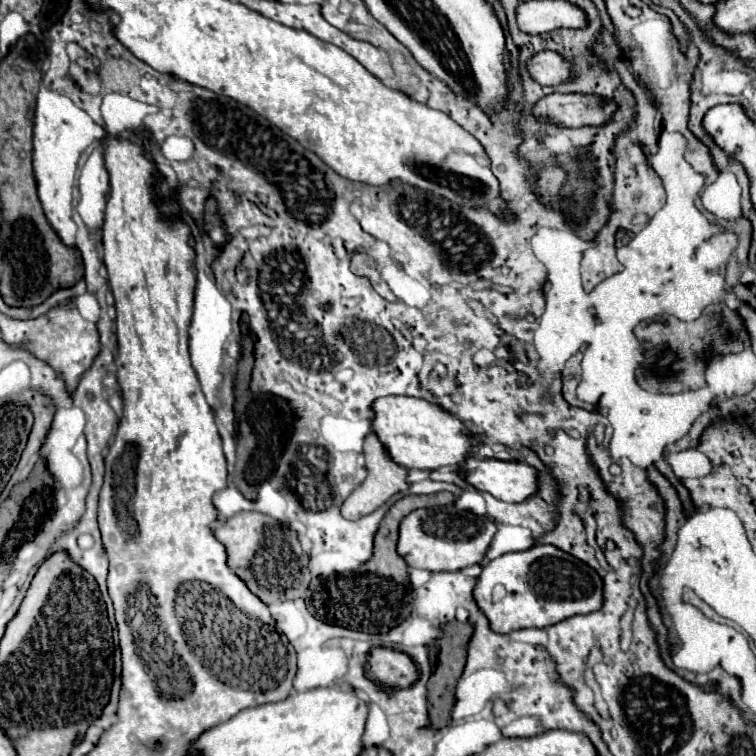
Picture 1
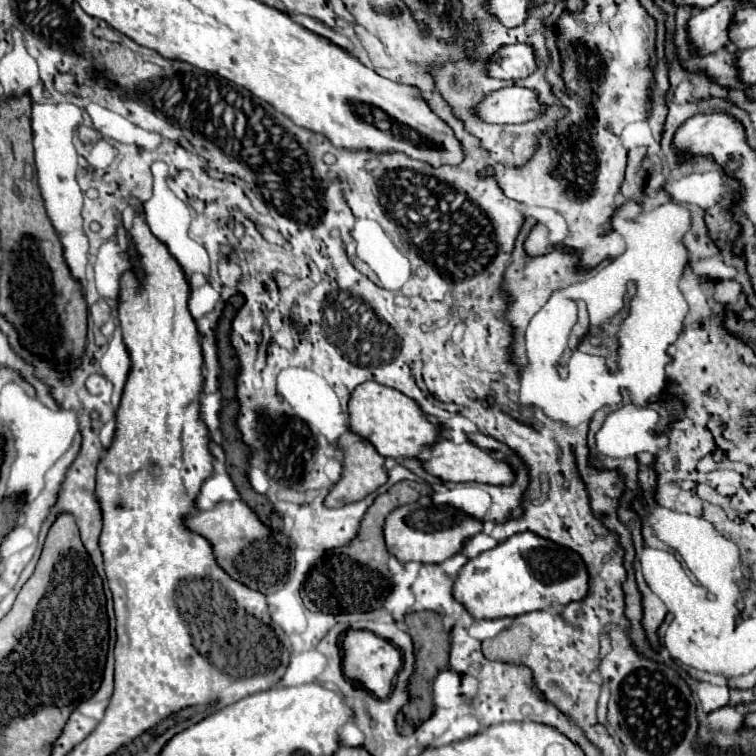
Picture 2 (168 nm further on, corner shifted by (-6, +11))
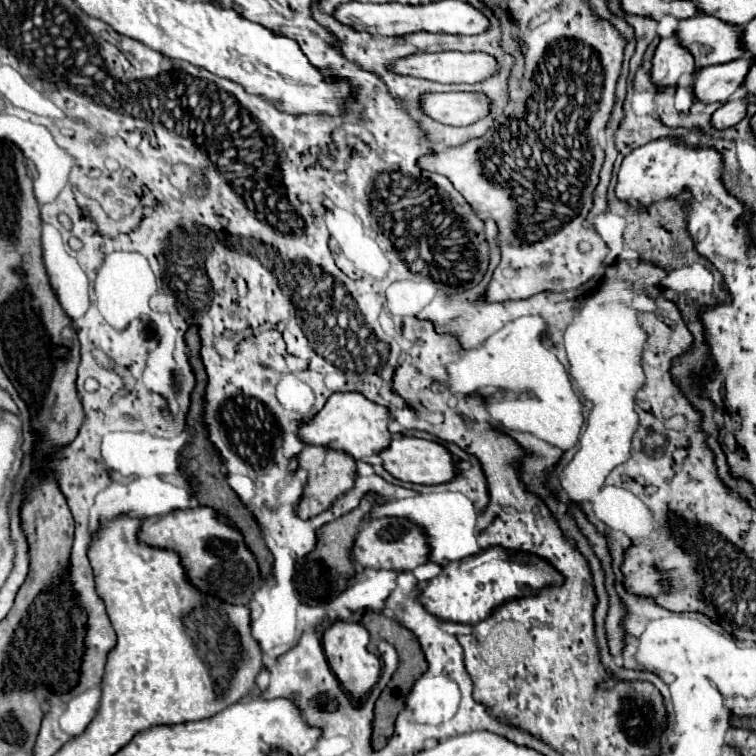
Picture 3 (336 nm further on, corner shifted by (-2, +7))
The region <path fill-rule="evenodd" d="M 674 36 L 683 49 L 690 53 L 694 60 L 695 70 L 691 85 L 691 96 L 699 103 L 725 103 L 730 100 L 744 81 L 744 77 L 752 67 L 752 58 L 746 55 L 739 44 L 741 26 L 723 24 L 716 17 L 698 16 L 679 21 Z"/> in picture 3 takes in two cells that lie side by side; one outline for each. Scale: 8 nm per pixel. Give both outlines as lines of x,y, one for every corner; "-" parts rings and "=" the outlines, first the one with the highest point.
698,14
679,22
674,36
683,49
690,53
696,71
712,65
723,65
746,55
739,44
741,26
723,24
723,21
719,21
716,17
698,16
=
749,55
723,65
712,65
694,72
691,85
691,96
699,103
725,103
730,100
744,81
748,70
752,67

